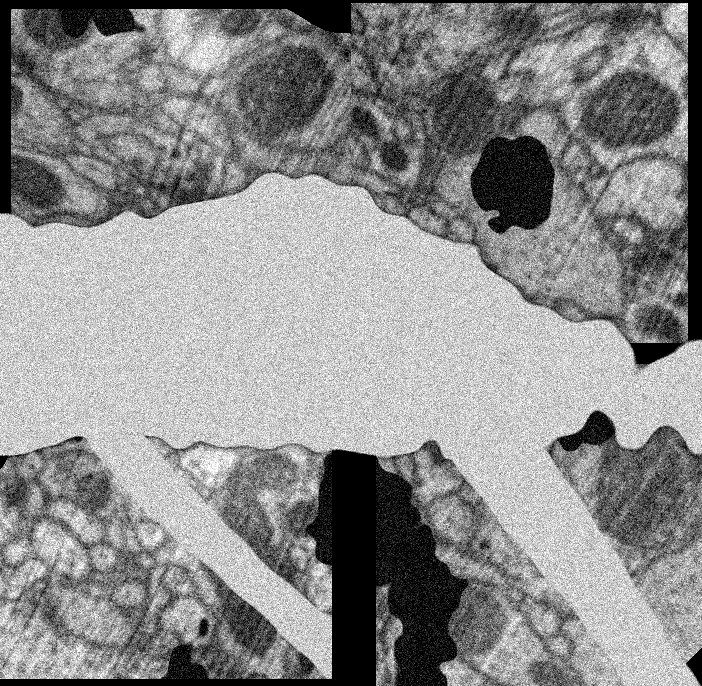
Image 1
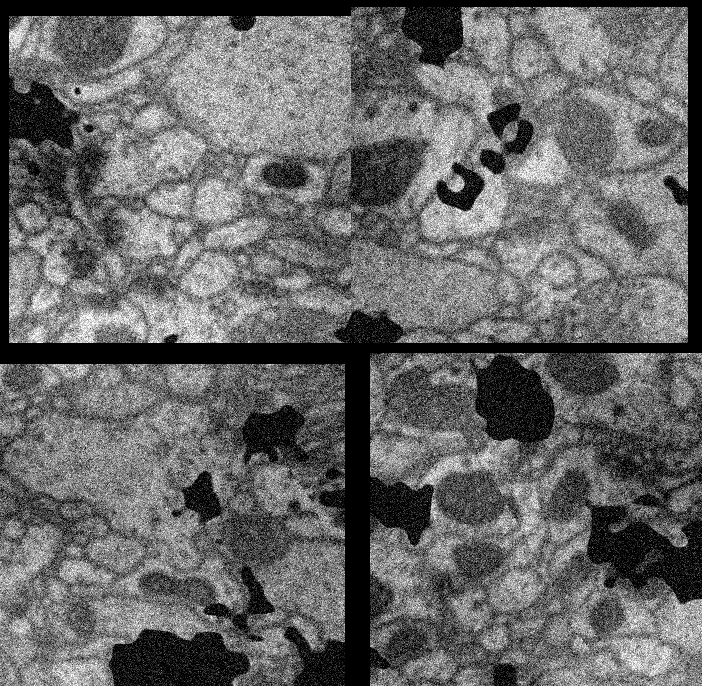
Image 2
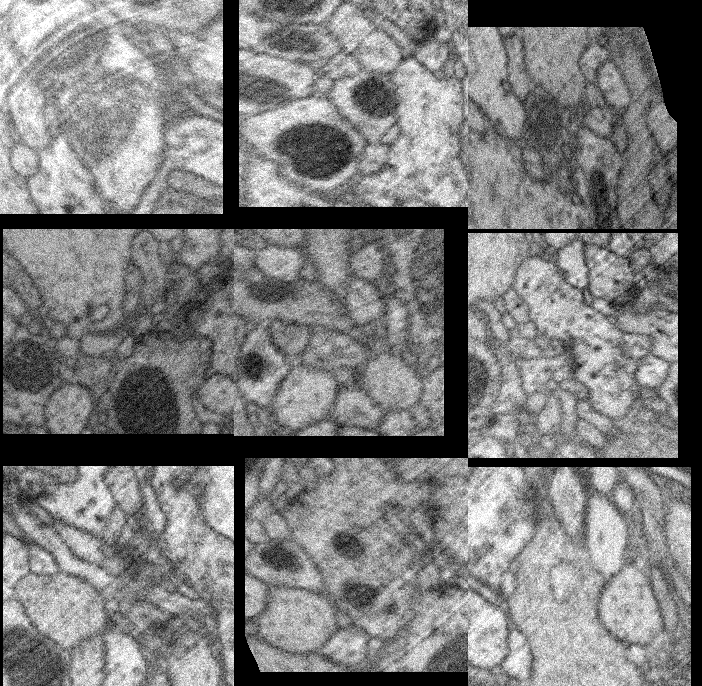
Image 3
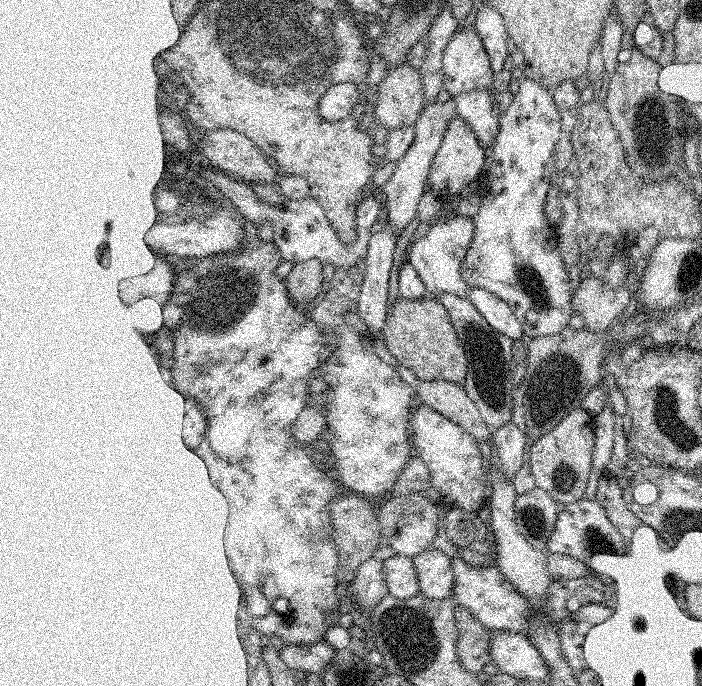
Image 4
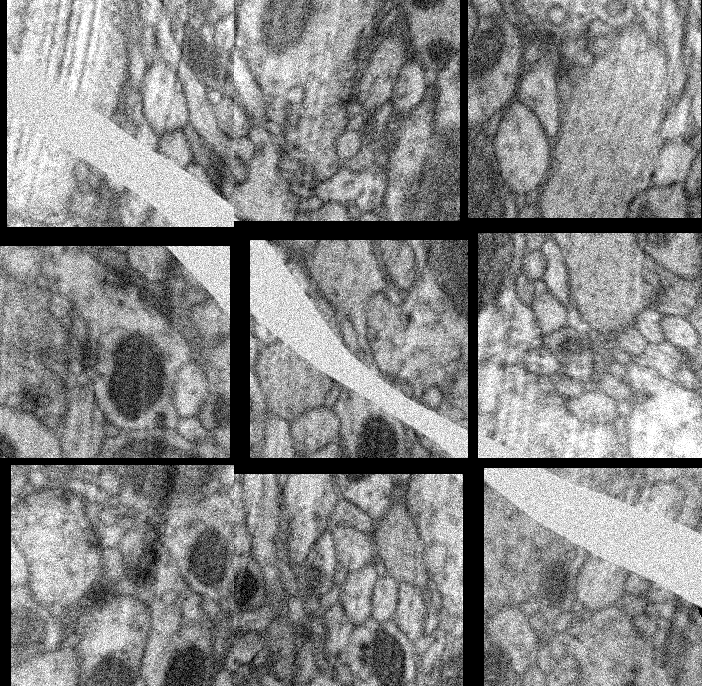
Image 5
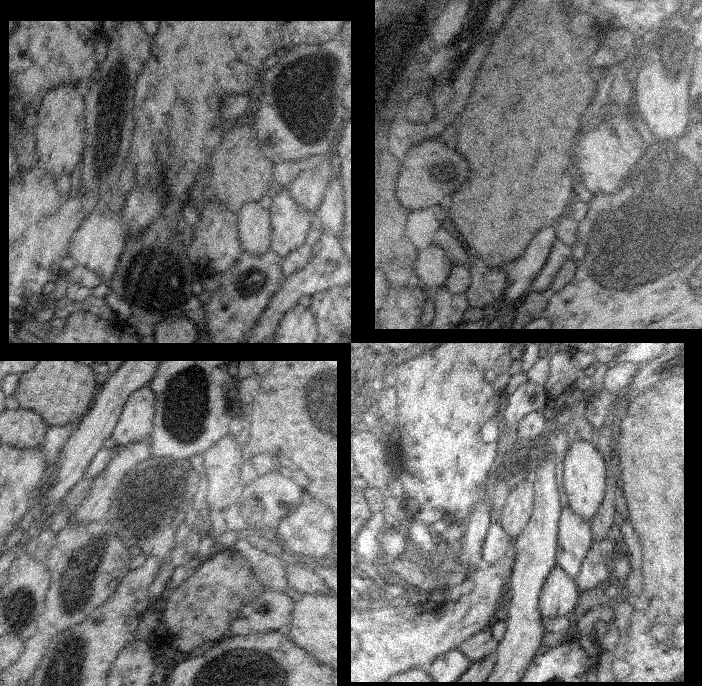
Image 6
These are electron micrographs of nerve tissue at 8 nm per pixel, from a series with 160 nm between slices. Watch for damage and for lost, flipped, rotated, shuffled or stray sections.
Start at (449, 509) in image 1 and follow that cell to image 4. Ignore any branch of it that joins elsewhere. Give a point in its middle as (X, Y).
(232, 153)

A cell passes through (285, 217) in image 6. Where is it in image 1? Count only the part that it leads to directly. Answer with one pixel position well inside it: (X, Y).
(89, 529)

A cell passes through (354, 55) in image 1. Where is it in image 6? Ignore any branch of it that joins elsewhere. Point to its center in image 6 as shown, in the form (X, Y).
(60, 126)

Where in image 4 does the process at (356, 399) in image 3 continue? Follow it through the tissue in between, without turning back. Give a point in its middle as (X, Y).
(404, 192)

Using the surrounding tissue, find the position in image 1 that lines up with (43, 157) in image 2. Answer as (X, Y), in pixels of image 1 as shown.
(170, 193)

